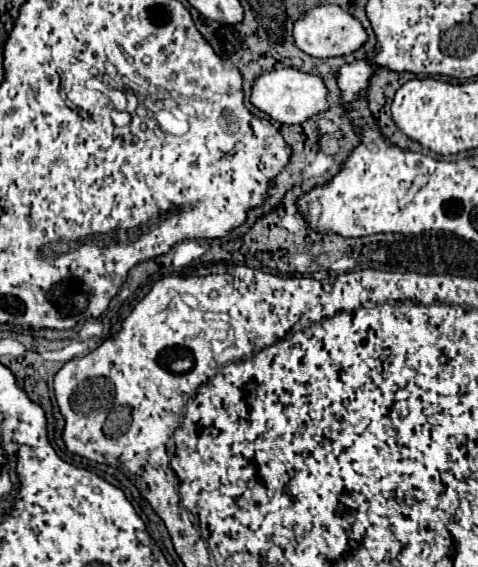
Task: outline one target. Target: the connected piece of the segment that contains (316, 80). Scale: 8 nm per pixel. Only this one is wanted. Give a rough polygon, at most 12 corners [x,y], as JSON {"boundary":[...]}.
{"boundary":[[293,67],[253,81],[251,103],[283,125],[327,109],[321,77]]}

